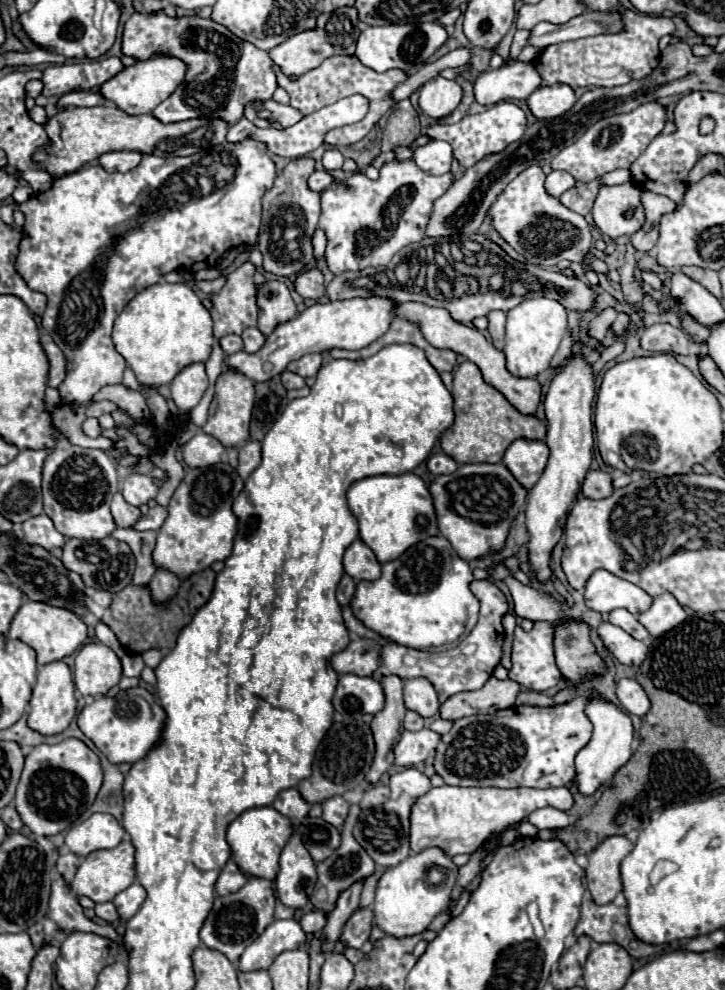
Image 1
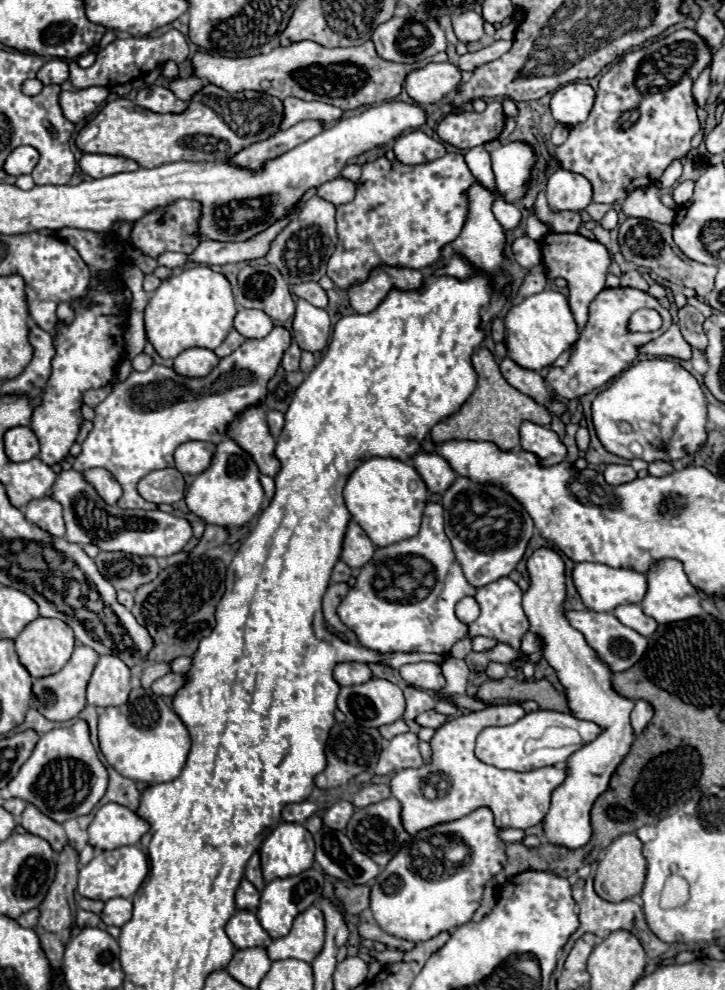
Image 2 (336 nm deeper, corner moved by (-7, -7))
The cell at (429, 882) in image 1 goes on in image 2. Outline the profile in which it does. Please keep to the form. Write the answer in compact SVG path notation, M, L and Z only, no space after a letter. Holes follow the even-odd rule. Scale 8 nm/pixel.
M486 807L476 809L458 821L442 823L418 833L392 857L372 885L370 909L378 927L388 935L420 943L468 923L480 905L486 881L494 877L506 861L504 849L506 845L498 839L492 811ZM446 839L458 839L468 847L468 855L462 863L452 863L444 857L442 843Z

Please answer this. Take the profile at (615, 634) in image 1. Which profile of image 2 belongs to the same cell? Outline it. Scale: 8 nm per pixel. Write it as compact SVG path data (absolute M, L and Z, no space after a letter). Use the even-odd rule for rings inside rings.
M568 611L566 617L568 617L570 625L572 625L574 629L578 629L578 631L586 637L588 645L598 653L598 657L600 657L606 665L610 665L610 669L612 669L614 673L626 671L626 669L630 669L632 665L636 665L636 663L640 661L640 657L644 655L644 651L646 651L646 639L644 639L640 633L636 633L634 629L622 625L612 613Z

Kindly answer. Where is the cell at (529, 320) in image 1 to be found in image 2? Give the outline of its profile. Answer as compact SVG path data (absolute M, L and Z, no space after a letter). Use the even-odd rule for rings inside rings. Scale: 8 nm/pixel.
M544 289L542 293L526 297L520 305L510 307L506 313L506 347L508 357L524 369L542 371L552 365L564 351L568 351L578 337L578 327L572 317L568 299L554 289Z

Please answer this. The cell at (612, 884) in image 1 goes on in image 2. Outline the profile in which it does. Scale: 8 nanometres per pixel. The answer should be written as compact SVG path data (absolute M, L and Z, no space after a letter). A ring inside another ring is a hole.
M628 833L628 835L618 837L612 845L606 847L604 857L600 859L598 869L596 869L594 889L604 901L618 903L618 901L638 895L642 891L644 877L646 877L646 859L642 855L642 841L636 835Z

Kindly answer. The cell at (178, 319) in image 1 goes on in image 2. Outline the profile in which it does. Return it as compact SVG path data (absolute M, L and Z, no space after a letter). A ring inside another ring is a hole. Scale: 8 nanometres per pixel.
M192 265L164 279L152 293L144 315L144 329L156 353L164 359L174 359L184 349L192 347L216 349L230 333L234 315L236 303L228 279L210 267Z

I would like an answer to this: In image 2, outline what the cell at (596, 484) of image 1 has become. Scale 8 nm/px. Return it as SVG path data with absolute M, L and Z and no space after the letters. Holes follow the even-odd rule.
M606 465L604 479L608 485L624 485L636 479L636 471L630 465Z

